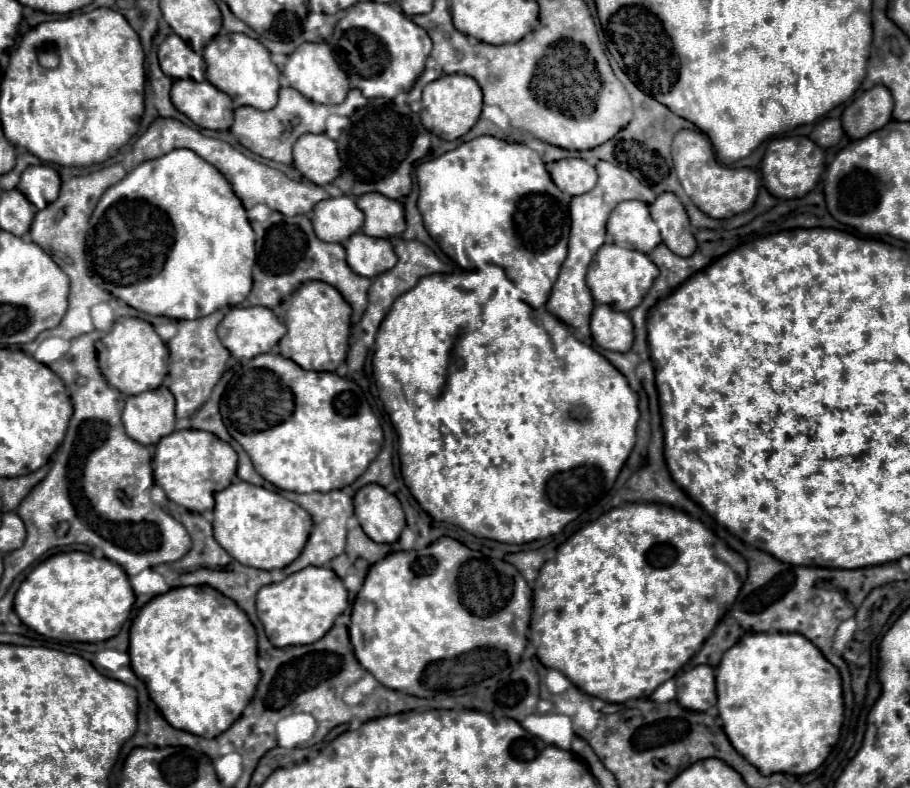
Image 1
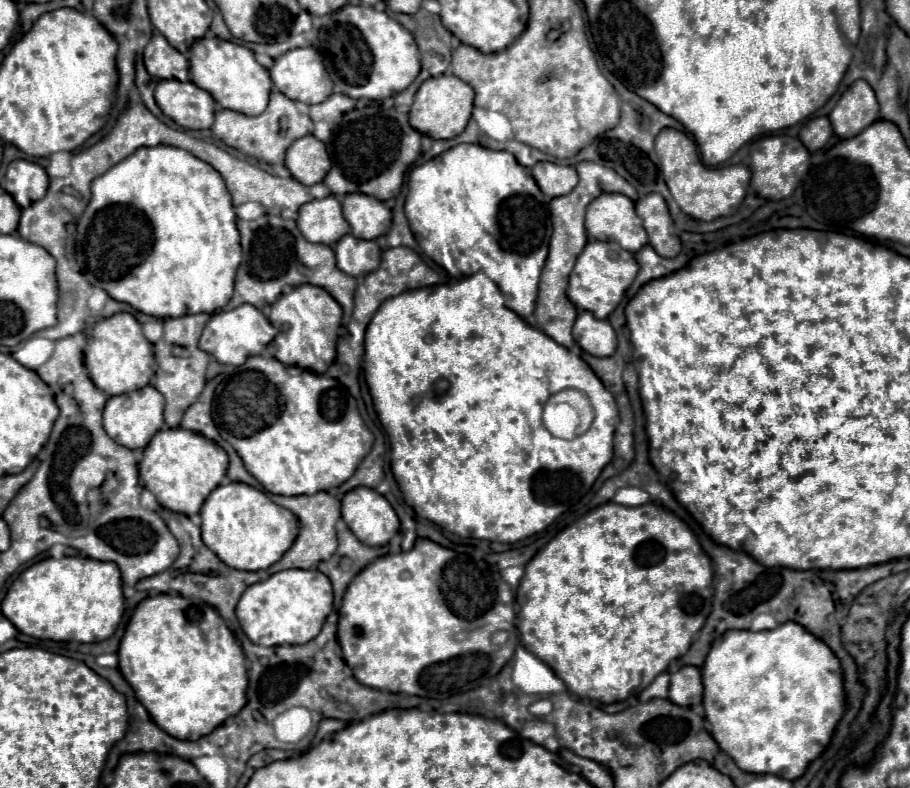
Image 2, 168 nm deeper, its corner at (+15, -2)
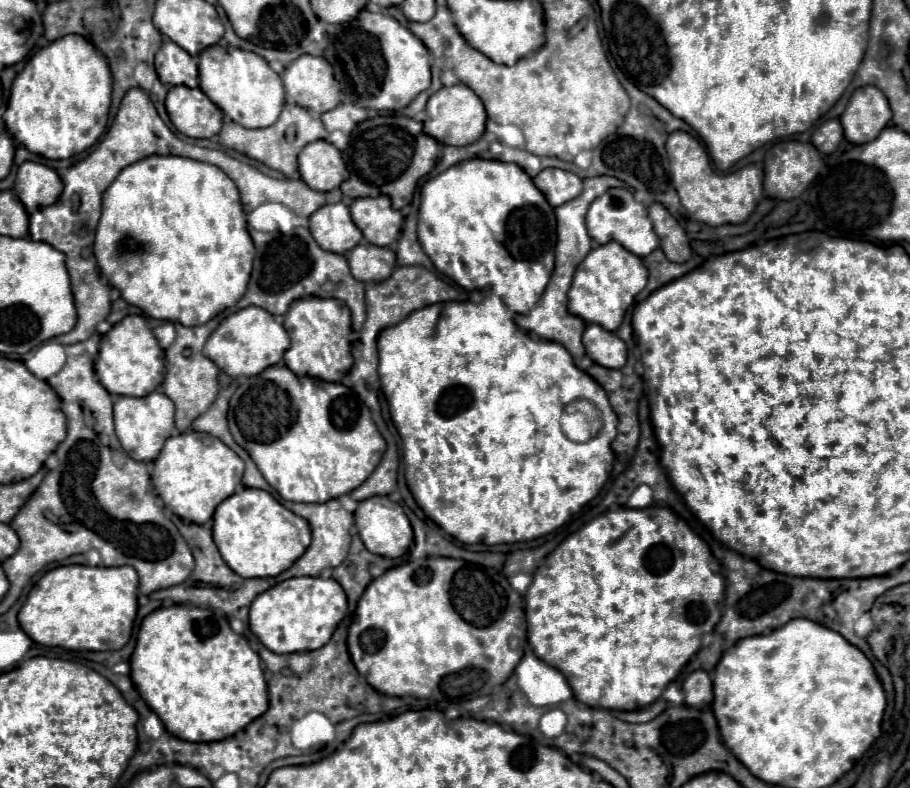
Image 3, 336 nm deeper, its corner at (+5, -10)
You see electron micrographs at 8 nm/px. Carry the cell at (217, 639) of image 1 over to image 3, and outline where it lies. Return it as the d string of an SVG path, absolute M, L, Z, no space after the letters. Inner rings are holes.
M174 604L148 614L130 658L130 678L164 728L188 742L234 736L268 710L268 688L260 656L216 610Z

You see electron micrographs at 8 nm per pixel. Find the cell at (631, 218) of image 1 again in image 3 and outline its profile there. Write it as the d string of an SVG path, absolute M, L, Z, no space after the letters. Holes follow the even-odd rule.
M608 188L602 196L598 196L586 214L586 228L590 238L596 244L606 244L610 240L620 242L626 250L634 252L636 256L646 256L658 248L660 240L652 228L652 220L648 218L646 204L636 202L634 194L628 188Z

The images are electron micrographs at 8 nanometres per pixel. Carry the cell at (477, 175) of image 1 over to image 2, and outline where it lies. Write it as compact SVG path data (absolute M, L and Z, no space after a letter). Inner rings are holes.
M458 144L410 170L404 213L422 252L448 273L449 280L444 284L462 280L468 268L475 270L474 274L482 272L496 282L506 298L506 306L518 316L528 318L536 308L538 280L552 234L548 206L550 198L540 192L528 168L518 164L510 152L490 150L480 144Z

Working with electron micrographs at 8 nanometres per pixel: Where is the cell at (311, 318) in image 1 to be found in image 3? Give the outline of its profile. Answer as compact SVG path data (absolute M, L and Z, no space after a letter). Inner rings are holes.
M316 296L294 300L284 316L284 328L292 342L284 354L284 362L296 376L340 382L353 365L351 342L348 340L352 331L351 313L340 300L324 300Z

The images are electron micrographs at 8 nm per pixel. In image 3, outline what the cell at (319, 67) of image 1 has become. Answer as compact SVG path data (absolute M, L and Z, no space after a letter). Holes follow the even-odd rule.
M304 54L296 58L290 66L286 66L282 82L286 94L296 104L318 114L334 110L342 100L342 92L334 80L332 68L322 56Z

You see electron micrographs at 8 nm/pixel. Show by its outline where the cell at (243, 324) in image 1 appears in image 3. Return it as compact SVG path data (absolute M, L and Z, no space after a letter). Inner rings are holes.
M248 306L238 312L228 314L220 326L210 334L204 344L204 356L214 360L220 370L228 376L256 376L268 366L274 366L282 360L284 352L290 348L290 336L286 334L284 326L274 320L270 312L258 306Z

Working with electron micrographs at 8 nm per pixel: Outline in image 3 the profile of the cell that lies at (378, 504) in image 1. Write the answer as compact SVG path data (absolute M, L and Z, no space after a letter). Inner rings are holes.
M372 496L372 498L362 500L358 504L356 512L354 512L354 518L356 518L356 528L358 528L358 534L360 534L362 542L364 542L364 546L370 552L378 554L378 556L400 558L408 550L408 546L410 546L410 542L414 538L412 526L408 522L402 506L388 500L386 496Z

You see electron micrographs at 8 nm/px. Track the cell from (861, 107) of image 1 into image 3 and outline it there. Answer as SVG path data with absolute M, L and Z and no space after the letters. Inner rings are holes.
M862 86L850 96L840 122L846 140L850 140L852 144L866 144L880 134L890 118L892 110L884 92L876 86Z

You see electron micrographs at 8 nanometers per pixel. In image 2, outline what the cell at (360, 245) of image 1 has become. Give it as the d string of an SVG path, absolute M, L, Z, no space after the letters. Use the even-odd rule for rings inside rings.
M352 234L336 242L334 254L336 254L338 268L354 278L376 270L382 258L382 250L374 240L360 240Z

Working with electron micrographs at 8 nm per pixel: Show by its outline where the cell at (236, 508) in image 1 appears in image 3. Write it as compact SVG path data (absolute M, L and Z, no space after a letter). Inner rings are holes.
M244 488L226 498L214 512L214 542L224 562L242 578L268 578L288 570L310 544L310 526L284 508L270 492Z

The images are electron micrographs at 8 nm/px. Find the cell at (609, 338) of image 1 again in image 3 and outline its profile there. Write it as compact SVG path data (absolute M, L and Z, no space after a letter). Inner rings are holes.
M590 324L582 336L586 354L604 368L622 368L626 364L626 344L598 324Z

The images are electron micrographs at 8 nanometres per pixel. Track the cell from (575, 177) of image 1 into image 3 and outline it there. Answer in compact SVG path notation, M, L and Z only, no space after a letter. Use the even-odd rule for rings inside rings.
M558 168L542 170L534 178L534 184L554 208L568 200L574 200L582 192L582 180L576 174Z

